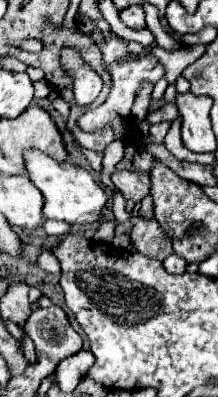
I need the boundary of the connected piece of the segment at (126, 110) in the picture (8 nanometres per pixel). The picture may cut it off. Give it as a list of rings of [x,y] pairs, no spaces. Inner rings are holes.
[[[104,19],[96,21],[96,29],[104,37],[104,43],[100,45],[100,51],[102,51],[102,59],[104,59],[104,69],[112,77],[112,89],[110,89],[108,99],[100,107],[96,107],[94,111],[86,111],[84,115],[80,115],[76,119],[76,125],[82,131],[100,131],[104,127],[112,127],[114,133],[122,133],[124,131],[124,141],[132,141],[134,139],[132,133],[136,131],[136,121],[132,117],[134,99],[136,99],[138,91],[142,89],[144,81],[148,81],[148,83],[160,81],[166,75],[166,69],[160,65],[160,61],[150,51],[144,51],[140,55],[128,51],[128,45],[112,35],[112,29],[110,29],[108,21],[104,21]]]

